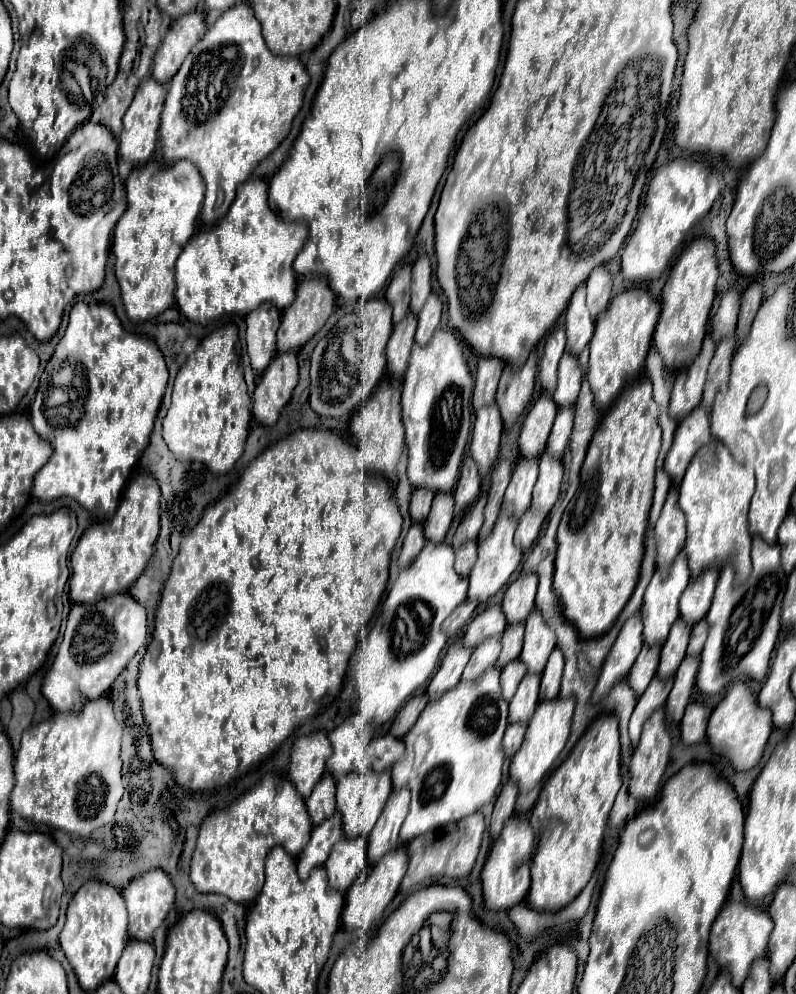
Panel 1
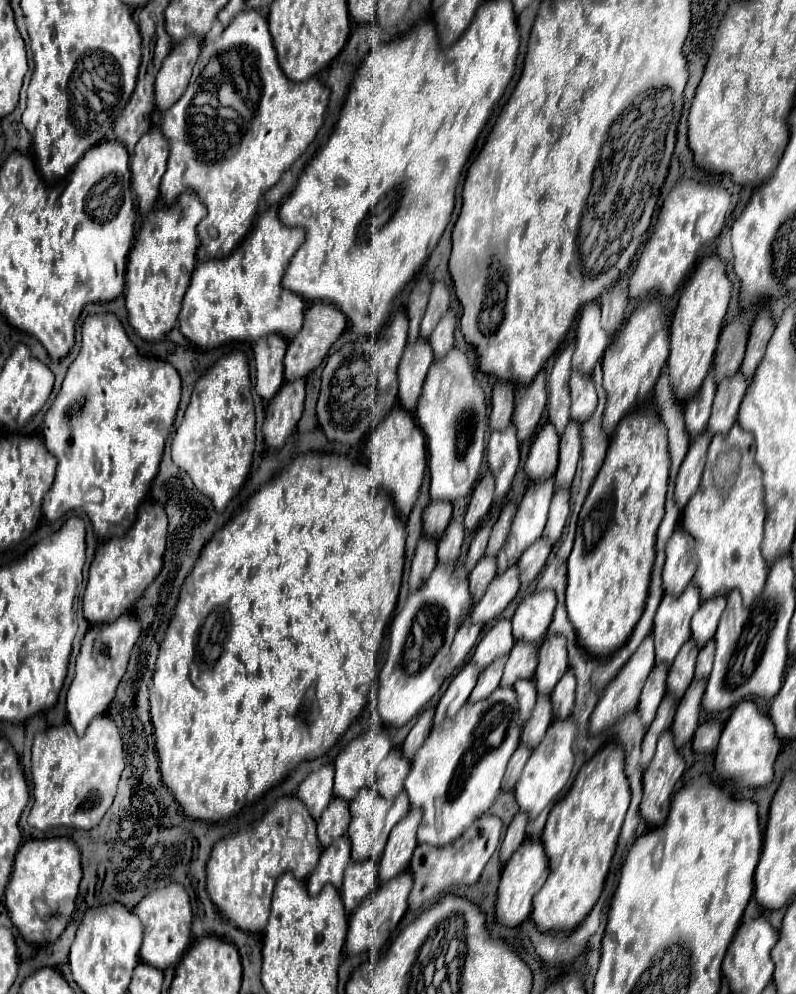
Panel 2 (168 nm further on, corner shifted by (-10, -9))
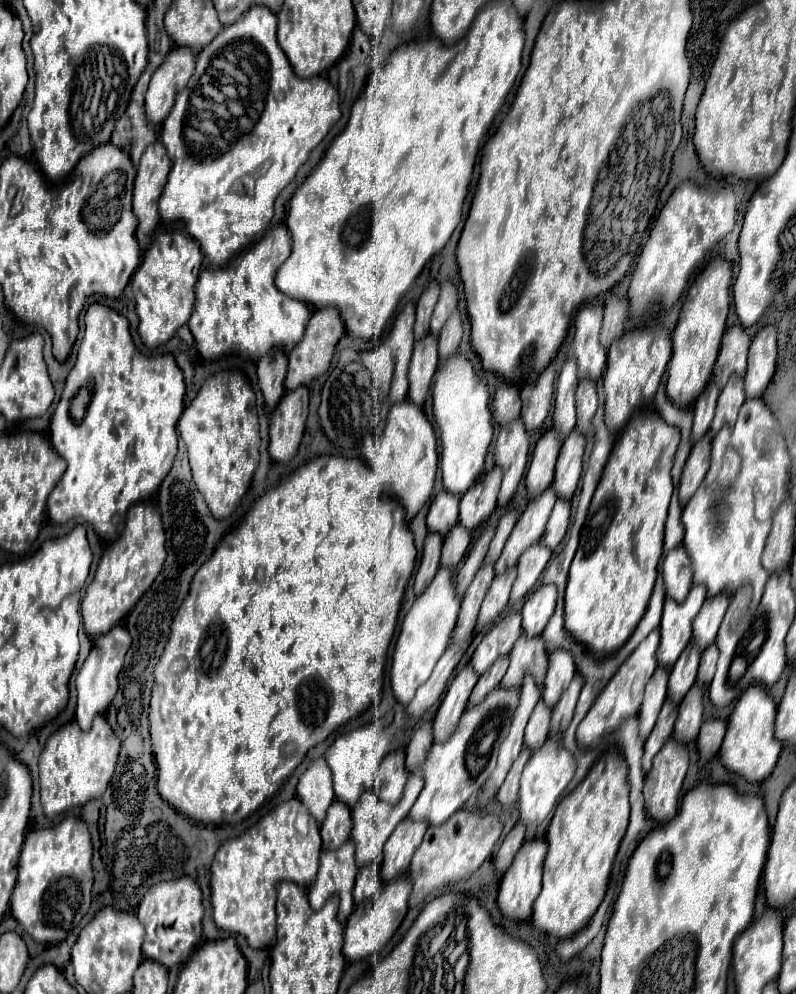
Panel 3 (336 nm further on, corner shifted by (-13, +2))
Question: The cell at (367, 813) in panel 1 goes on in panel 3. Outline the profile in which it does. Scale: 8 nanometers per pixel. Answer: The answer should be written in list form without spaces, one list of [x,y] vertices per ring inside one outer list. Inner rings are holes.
[[[415,771],[409,777],[409,781],[405,785],[405,793],[403,793],[403,797],[401,797],[401,801],[397,805],[389,805],[389,803],[381,801],[375,791],[367,791],[365,795],[361,795],[361,799],[357,801],[357,805],[351,809],[351,815],[353,815],[351,839],[355,841],[355,847],[357,847],[355,857],[357,857],[357,865],[359,867],[365,867],[369,863],[381,863],[383,861],[383,849],[385,849],[385,843],[387,843],[389,835],[407,817],[407,813],[413,807],[413,803],[417,801],[421,789],[423,789],[423,777],[421,777],[419,771]]]

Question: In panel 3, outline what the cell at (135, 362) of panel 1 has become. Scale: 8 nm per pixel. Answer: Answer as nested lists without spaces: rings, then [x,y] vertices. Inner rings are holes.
[[[99,303],[89,305],[85,313],[85,337],[79,347],[77,363],[67,377],[61,401],[49,425],[51,443],[55,451],[59,457],[67,461],[67,471],[63,479],[57,483],[57,487],[47,499],[49,517],[59,525],[67,523],[73,517],[81,517],[93,525],[99,537],[107,541],[115,541],[125,527],[123,523],[125,511],[133,503],[153,495],[173,467],[173,459],[177,455],[177,439],[179,439],[177,421],[185,409],[183,397],[185,397],[183,371],[175,363],[173,355],[147,357],[139,353],[131,341],[129,321],[123,315]],[[81,387],[93,387],[93,393],[91,393],[87,415],[77,425],[69,417],[69,403]]]

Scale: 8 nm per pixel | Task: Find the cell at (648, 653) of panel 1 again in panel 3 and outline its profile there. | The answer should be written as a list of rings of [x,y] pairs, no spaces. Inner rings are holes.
[[[657,667],[657,671],[653,673],[653,679],[647,683],[645,687],[645,697],[643,697],[643,705],[639,711],[639,735],[643,737],[643,741],[649,737],[659,711],[665,703],[667,697],[667,679],[669,679],[669,671],[665,671],[663,667]]]

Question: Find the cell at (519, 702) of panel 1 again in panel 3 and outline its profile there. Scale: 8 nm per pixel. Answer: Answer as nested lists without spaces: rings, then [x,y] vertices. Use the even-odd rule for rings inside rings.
[[[539,701],[531,719],[529,719],[529,723],[527,723],[527,729],[525,729],[525,747],[535,751],[547,741],[549,719],[551,719],[551,709],[543,701]]]

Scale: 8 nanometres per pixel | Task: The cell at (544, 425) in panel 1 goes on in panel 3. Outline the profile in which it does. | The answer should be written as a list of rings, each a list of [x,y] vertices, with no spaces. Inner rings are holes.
[[[549,429],[535,445],[533,459],[525,477],[529,497],[539,497],[553,481],[555,475],[555,461],[561,449],[561,441],[557,439],[557,431]]]

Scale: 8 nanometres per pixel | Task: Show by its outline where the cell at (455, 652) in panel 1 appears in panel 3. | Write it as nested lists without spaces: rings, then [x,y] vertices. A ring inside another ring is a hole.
[[[467,665],[463,671],[459,671],[455,675],[455,679],[451,681],[451,685],[447,689],[445,699],[441,701],[441,707],[435,715],[435,721],[433,721],[433,739],[435,741],[443,743],[453,735],[477,679],[479,677],[471,665]]]

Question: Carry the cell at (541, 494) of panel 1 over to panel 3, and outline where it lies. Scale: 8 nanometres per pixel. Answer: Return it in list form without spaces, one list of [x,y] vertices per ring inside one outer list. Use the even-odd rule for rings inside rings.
[[[557,499],[553,515],[549,517],[549,523],[545,527],[545,535],[541,537],[539,543],[549,547],[549,549],[555,549],[567,533],[569,517],[571,517],[571,503],[565,501],[565,499]]]

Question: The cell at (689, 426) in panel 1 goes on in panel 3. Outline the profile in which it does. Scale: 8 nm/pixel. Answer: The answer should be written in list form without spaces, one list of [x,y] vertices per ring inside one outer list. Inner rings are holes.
[[[705,435],[701,443],[693,445],[693,451],[685,463],[683,475],[681,475],[681,485],[679,485],[679,501],[681,505],[687,505],[687,501],[693,497],[697,487],[707,475],[709,469],[709,455],[711,455],[711,439]]]

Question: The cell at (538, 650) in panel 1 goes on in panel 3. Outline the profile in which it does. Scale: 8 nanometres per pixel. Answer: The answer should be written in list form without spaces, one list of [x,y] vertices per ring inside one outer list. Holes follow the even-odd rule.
[[[553,651],[549,655],[549,671],[543,689],[543,701],[547,703],[547,707],[553,707],[557,703],[557,699],[569,687],[575,673],[575,663],[569,651]]]

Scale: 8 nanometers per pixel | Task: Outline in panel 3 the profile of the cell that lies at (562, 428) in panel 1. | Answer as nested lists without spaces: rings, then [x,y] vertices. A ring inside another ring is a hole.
[[[573,431],[573,435],[569,435],[569,439],[563,441],[553,479],[553,489],[559,499],[571,501],[577,489],[583,469],[583,449],[585,449],[585,437],[579,431]]]

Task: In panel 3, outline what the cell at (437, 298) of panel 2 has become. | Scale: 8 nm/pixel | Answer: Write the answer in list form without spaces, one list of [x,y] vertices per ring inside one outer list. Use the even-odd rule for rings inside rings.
[[[443,283],[441,285],[441,295],[439,295],[433,319],[431,319],[431,333],[433,335],[441,333],[445,321],[455,311],[455,307],[457,307],[457,289],[451,283]]]

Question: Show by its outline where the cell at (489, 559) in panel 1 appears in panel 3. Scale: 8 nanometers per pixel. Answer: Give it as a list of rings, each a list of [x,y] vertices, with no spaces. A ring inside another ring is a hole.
[[[513,567],[513,571],[505,571],[503,575],[497,575],[485,595],[483,607],[479,611],[479,619],[477,619],[477,631],[481,631],[483,627],[491,625],[495,621],[495,617],[507,607],[509,603],[509,593],[515,581],[517,569]]]

